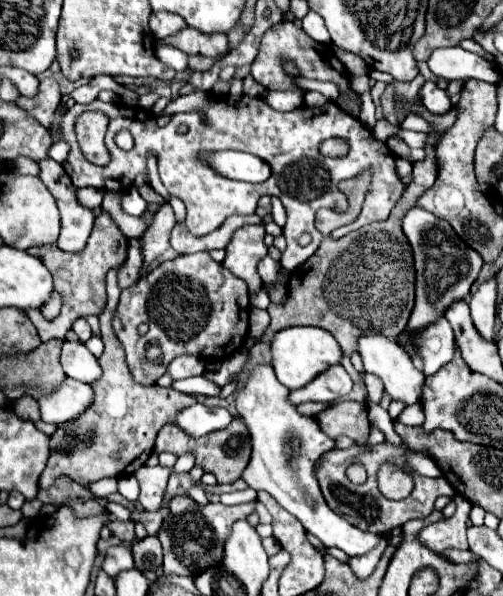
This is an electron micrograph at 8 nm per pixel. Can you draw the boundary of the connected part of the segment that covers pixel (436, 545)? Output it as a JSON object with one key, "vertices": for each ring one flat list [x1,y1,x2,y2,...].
{"vertices":[[454,495,456,501,456,513,450,519,438,521,434,525,428,525,424,531,420,531,420,541,426,543,426,547,440,551,440,549,468,549,466,545,466,521,472,505,464,499]]}

